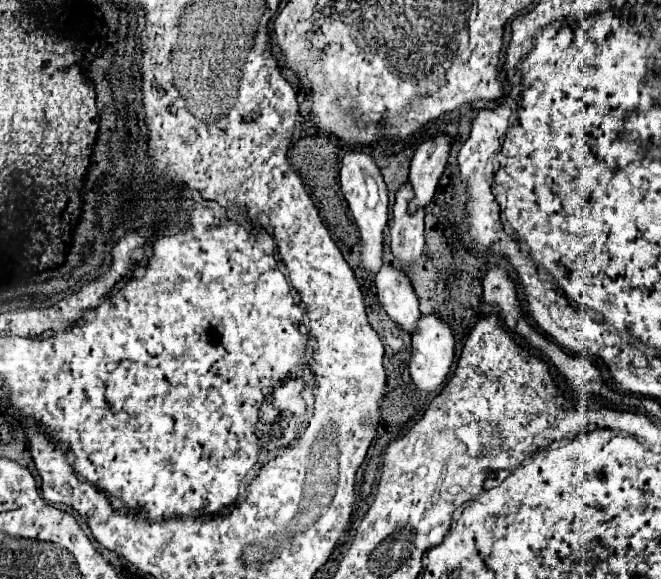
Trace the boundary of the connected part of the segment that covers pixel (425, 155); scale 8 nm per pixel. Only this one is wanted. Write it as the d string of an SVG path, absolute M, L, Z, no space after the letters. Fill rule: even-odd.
M438 136L422 142L414 152L410 164L410 184L414 188L414 200L408 204L408 212L426 208L434 198L438 180L446 168L450 150L450 138Z

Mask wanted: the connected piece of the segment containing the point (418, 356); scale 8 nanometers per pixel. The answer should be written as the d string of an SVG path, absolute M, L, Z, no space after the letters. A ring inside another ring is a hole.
M436 314L422 316L420 324L418 324L418 332L412 334L412 358L410 358L410 364L408 364L408 370L410 370L410 376L412 376L412 382L414 382L416 390L432 394L432 396L440 394L440 390L444 386L444 380L450 372L452 360L454 360L452 330Z

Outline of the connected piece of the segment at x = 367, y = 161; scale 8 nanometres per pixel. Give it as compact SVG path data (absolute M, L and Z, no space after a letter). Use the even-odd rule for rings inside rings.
M352 150L344 156L342 168L340 168L340 184L342 184L342 194L344 194L344 198L350 206L350 212L356 220L358 230L360 230L360 242L356 244L356 248L358 248L358 254L360 254L362 268L370 276L376 276L376 272L384 264L382 232L384 232L384 226L386 226L386 220L388 220L388 190L386 190L386 184L380 176L378 166L374 164L374 160L360 150Z

